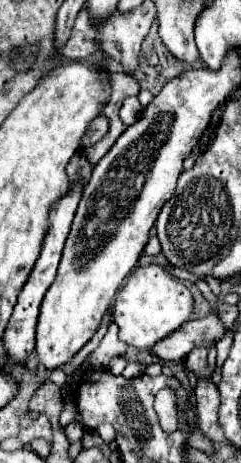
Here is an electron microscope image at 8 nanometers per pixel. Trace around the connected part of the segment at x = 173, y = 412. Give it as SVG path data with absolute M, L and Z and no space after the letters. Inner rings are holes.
M163 388L161 392L157 392L155 410L159 414L161 428L165 432L175 432L177 420L179 420L179 406L177 406L177 394L173 388Z

